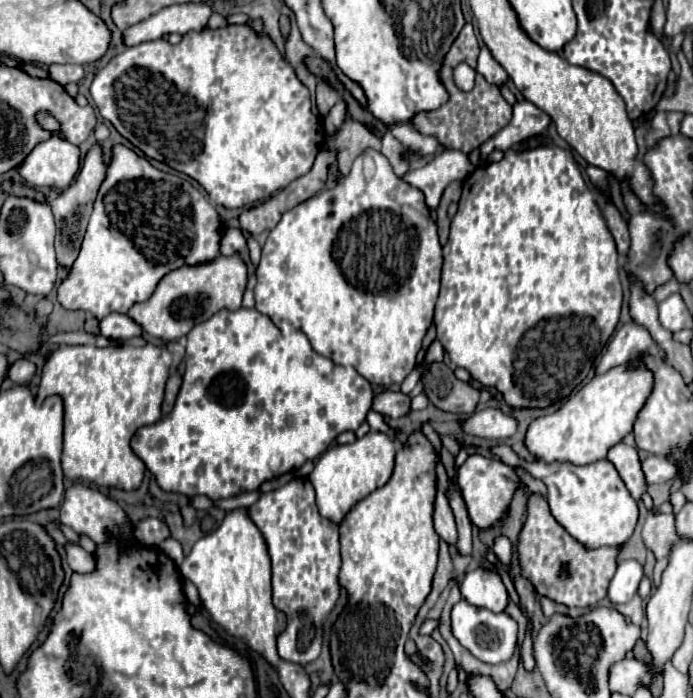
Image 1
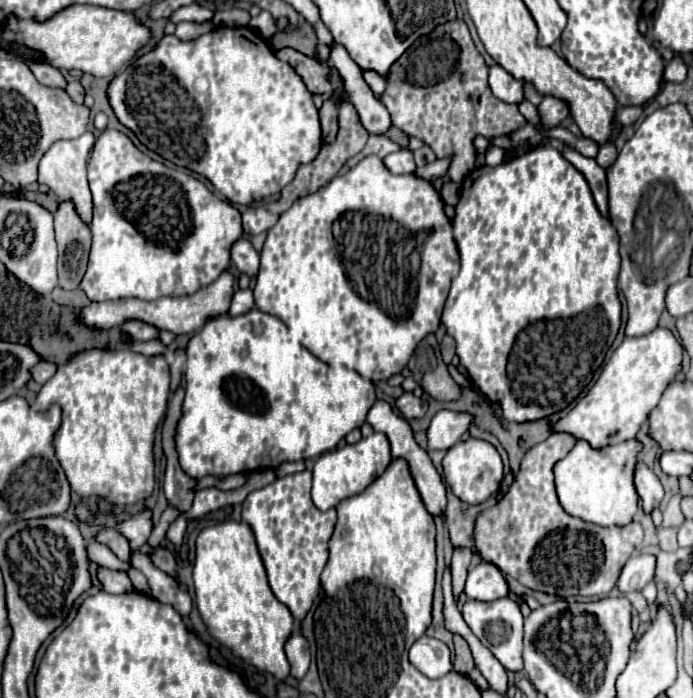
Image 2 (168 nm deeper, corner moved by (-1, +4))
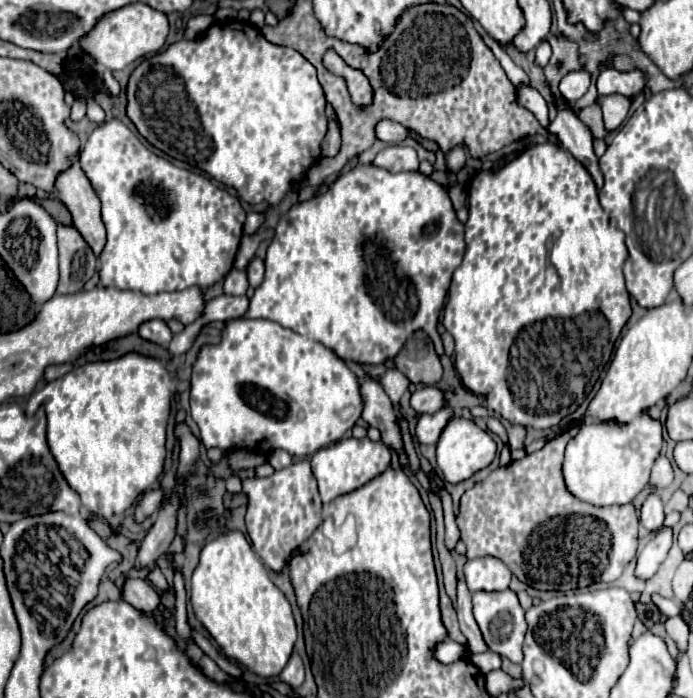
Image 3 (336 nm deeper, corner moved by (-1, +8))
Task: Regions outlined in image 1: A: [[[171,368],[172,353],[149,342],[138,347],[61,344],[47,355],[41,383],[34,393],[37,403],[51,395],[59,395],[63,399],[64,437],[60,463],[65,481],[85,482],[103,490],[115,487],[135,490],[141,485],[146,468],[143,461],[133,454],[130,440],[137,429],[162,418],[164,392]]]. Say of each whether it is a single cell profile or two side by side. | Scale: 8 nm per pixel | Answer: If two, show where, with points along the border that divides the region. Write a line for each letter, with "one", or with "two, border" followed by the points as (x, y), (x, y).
A: one

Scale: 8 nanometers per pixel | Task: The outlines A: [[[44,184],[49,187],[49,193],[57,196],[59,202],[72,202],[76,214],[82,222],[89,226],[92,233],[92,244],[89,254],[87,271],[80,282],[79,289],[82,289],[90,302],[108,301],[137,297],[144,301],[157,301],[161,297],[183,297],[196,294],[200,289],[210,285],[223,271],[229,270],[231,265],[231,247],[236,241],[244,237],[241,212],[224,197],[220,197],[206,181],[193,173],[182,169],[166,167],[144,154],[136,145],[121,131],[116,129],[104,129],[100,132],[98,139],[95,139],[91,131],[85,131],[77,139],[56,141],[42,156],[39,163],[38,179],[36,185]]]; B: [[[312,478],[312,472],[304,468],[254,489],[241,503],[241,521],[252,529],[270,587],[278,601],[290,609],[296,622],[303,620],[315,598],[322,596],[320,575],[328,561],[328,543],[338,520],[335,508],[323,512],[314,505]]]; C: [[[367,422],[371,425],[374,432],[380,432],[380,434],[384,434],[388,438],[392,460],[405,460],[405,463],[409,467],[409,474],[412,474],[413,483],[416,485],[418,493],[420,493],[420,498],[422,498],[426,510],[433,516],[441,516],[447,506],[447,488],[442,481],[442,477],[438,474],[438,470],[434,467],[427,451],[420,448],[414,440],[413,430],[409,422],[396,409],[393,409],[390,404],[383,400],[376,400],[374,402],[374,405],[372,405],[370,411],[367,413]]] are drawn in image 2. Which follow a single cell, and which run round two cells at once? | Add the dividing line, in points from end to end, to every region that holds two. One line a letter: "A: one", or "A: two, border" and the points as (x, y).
A: two, border (95, 139), (86, 163), (86, 180), (92, 198), (90, 226)
B: one
C: one

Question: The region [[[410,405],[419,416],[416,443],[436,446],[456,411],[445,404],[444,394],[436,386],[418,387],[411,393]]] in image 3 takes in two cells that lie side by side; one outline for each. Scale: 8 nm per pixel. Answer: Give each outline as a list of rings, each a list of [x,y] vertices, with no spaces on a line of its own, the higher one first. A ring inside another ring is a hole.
[[[420,386],[411,393],[410,405],[419,416],[436,413],[446,404],[444,394],[436,386]]]
[[[445,405],[436,413],[419,415],[417,420],[416,443],[436,446],[442,431],[448,425],[450,419],[456,415],[456,411]]]

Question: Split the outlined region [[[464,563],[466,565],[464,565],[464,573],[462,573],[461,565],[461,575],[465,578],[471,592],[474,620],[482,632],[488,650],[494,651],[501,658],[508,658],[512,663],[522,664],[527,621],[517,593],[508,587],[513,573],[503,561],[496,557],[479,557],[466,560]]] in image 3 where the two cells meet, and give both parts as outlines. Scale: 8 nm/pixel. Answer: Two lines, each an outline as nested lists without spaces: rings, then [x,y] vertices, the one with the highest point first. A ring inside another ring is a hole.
[[[488,556],[469,559],[464,561],[464,563],[466,565],[464,565],[464,573],[462,573],[461,565],[461,575],[465,578],[465,582],[471,593],[477,591],[504,591],[509,588],[508,586],[510,586],[510,579],[512,578],[513,573],[510,571],[510,569],[508,569],[507,565],[503,561],[500,561],[500,559]]]
[[[510,588],[496,592],[477,591],[471,593],[471,602],[474,620],[476,620],[476,624],[478,624],[480,632],[482,632],[488,650],[494,651],[501,658],[508,658],[512,663],[522,664],[527,621],[517,593],[511,591]]]

